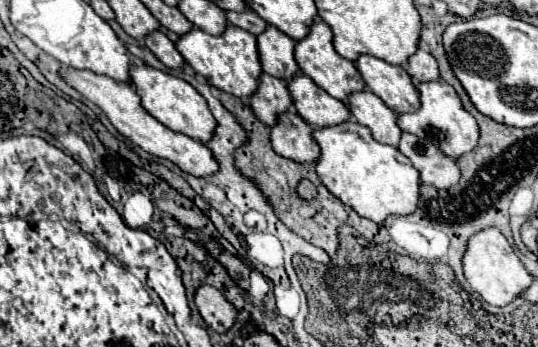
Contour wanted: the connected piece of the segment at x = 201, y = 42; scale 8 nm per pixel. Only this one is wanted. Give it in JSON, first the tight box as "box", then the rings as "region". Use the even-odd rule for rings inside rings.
{"box":[175,25,261,97],"region":[[[227,25],[221,35],[209,35],[197,27],[187,31],[179,37],[175,43],[177,51],[183,55],[183,59],[195,69],[195,73],[203,75],[213,87],[231,93],[235,97],[249,97],[259,83],[261,75],[261,63],[257,53],[257,39],[249,31],[241,31],[241,27]]]}

